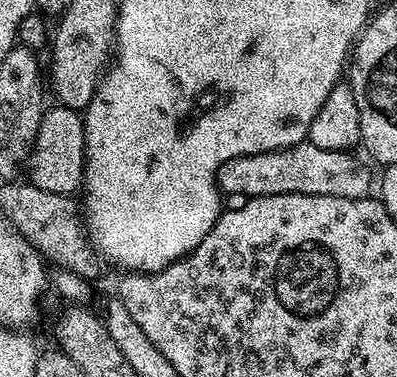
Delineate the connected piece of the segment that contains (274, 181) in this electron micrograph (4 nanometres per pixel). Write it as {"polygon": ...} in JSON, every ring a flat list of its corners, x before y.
{"polygon":[[307,142,293,144,290,148,279,148,262,154,246,154,222,162,216,172,216,186,225,197,273,196,274,194,310,194,330,198,354,198,363,200,373,191,374,176,371,176,352,152,322,150]]}

